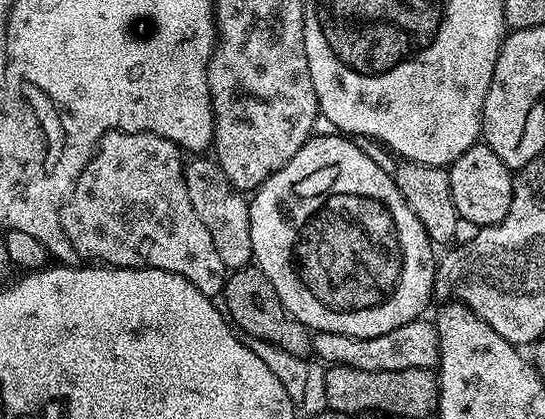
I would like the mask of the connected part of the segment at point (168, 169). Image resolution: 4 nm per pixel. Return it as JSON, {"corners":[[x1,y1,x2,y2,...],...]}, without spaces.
{"corners":[[111,131,103,134,98,140,98,147,90,161,84,166,84,170,78,176,74,188,70,192,68,202,62,205,62,229,70,245,77,250,79,257,97,262,102,266,111,268,155,268,156,270,168,270,180,274,180,278,188,278,196,290,200,290,205,296,214,297,222,294,222,287,226,285,228,269,224,262,220,262,220,254,216,254,216,245,212,242,212,234,208,234,208,226,196,218,196,210,192,210,192,202,188,202,188,190,184,186,184,152,178,145,173,144,168,138,157,136,155,132,118,132]]}

